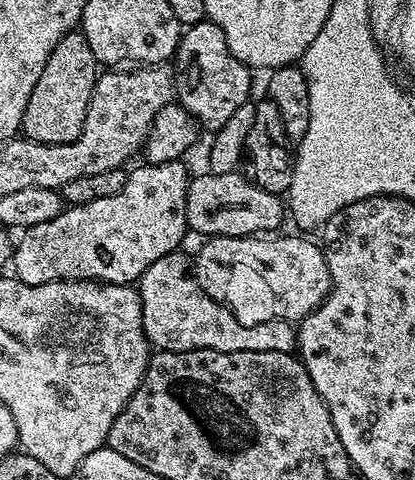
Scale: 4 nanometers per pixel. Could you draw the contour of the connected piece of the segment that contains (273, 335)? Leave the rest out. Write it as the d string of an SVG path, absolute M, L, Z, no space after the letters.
M176 250L157 258L137 281L139 301L143 307L143 332L156 349L184 352L208 348L240 352L241 350L273 350L294 353L297 332L290 320L270 320L257 326L245 326L237 320L226 303L205 291L194 275L187 273L187 260Z

